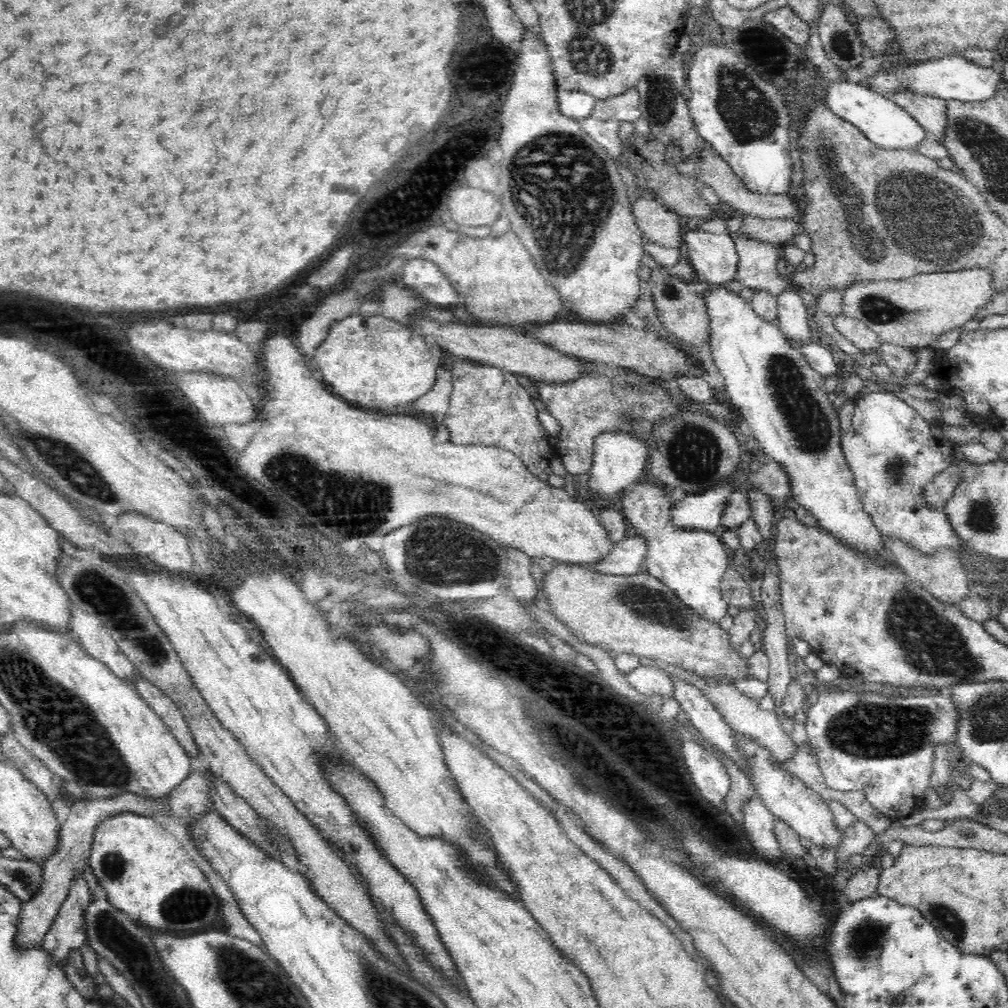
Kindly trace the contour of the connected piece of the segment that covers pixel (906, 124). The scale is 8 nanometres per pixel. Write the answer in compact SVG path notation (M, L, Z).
M831 81L828 87L827 108L845 122L860 130L870 142L884 150L915 149L923 142L925 131L892 98L887 99L877 92L867 90L860 83L848 84Z

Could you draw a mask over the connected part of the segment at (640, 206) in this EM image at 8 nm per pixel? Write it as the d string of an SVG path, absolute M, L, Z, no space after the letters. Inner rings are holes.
M638 196L631 202L631 211L645 240L666 248L682 247L682 219L664 204Z

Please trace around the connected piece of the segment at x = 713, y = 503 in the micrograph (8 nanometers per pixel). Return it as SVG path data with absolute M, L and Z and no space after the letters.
M735 481L716 485L704 494L686 495L680 500L672 502L670 523L688 531L714 533L714 530L720 525L726 498L737 489Z

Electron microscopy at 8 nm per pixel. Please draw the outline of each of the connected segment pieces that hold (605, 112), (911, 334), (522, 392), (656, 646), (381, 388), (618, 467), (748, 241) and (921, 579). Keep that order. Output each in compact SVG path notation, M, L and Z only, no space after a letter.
M638 86L616 97L598 99L591 117L597 120L635 122L641 118Z
M976 266L976 268L956 270L954 272L922 274L922 276L914 276L914 278L910 277L902 280L866 281L865 283L854 283L844 291L843 313L846 314L846 316L857 318L858 320L864 322L864 324L867 324L867 327L872 332L875 332L884 343L909 346L917 349L920 347L930 347L932 342L934 342L938 336L952 330L952 328L956 328L956 326L963 327L966 322L975 318L978 311L982 307L985 307L996 293L997 290L993 287L993 276L991 270L989 268L984 268L983 266Z
M461 359L454 360L454 364L448 368L451 372L453 391L450 395L449 407L440 421L450 431L449 441L459 445L494 446L511 450L522 459L532 474L537 476L540 472L544 472L557 455L546 431L538 421L538 410L534 407L530 394L518 383L516 374L500 371L489 365L476 366L469 360Z
M558 563L553 565L551 571L547 573L538 573L538 586L540 596L545 596L545 602L550 606L550 613L556 616L556 619L566 626L568 631L572 632L572 635L576 637L578 641L588 643L588 645L598 645L608 649L612 654L634 654L643 663L650 662L651 664L668 666L677 666L683 668L684 670L689 670L690 672L696 673L697 676L722 676L722 674L729 674L734 679L738 676L746 676L748 674L748 667L746 667L746 660L741 660L738 653L734 653L730 649L729 635L724 630L720 629L719 624L714 622L705 622L700 615L694 613L690 607L686 607L682 602L675 596L675 593L668 587L659 582L656 578L653 578L648 573L640 573L633 576L623 576L623 575L612 575L612 574L602 574L596 571L592 571L582 565L570 565L568 563Z
M378 313L374 316L352 314L332 324L328 336L316 349L314 362L322 372L322 381L332 386L334 390L332 393L335 396L344 399L352 406L362 406L374 412L384 410L384 406L396 408L406 404L412 405L416 398L432 390L437 373L445 365L436 355L436 348L431 346L422 335L414 333L400 321L387 319Z
M606 431L597 438L593 463L589 470L587 485L596 495L604 500L622 499L624 492L641 481L642 470L646 463L646 445L638 437L628 433Z
M742 232L729 234L734 241L738 255L738 268L735 280L742 286L765 289L774 295L780 294L790 283L780 279L776 271L779 252L776 243L758 240Z
M883 535L883 539L887 552L890 553L890 559L894 560L894 564L905 574L912 577L919 586L922 586L926 592L934 596L944 607L960 607L964 600L968 600L968 596L972 592L969 589L967 572L961 564L961 559L954 551L942 549L941 553L936 554L936 556L923 556L920 551L908 547L900 539L890 539L886 535Z

